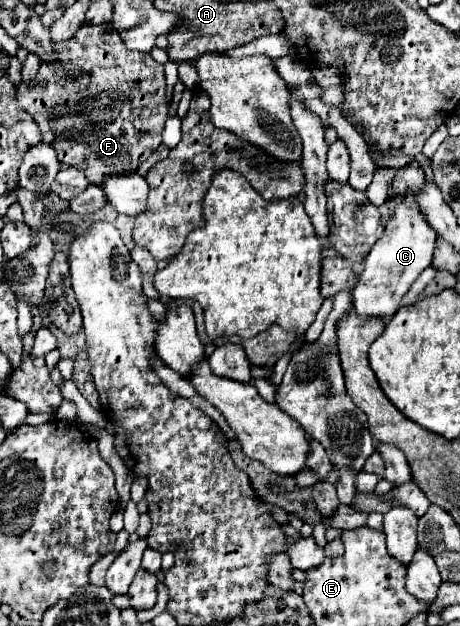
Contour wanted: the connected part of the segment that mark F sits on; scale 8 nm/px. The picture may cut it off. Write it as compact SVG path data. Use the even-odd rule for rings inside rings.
M84 25L82 37L72 37L68 41L54 43L54 55L54 63L40 63L40 69L32 83L22 81L16 87L16 105L20 109L26 109L34 117L34 121L40 125L42 139L56 149L60 163L82 169L90 183L102 185L102 179L106 175L136 171L138 165L148 159L162 141L162 129L168 111L164 101L164 67L156 63L148 53L130 51L122 43L118 31L108 29L106 25ZM68 69L82 69L90 79L88 87L82 89L74 75L66 75Z

